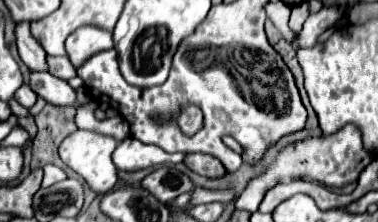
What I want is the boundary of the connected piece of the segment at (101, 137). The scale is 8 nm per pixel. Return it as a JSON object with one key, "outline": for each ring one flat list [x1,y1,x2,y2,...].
{"outline":[[78,129,60,145,60,159,72,167,94,193,106,193,118,183,112,153,118,141,98,131]]}

